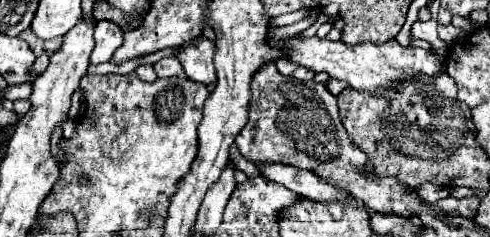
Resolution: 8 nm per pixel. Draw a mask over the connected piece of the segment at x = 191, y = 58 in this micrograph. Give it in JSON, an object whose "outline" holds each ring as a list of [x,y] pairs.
{"outline":[[[196,37],[192,41],[188,41],[186,45],[178,47],[176,57],[180,59],[184,73],[188,79],[196,81],[196,83],[204,83],[210,85],[216,81],[216,73],[214,73],[214,43],[204,39],[204,37]]]}

